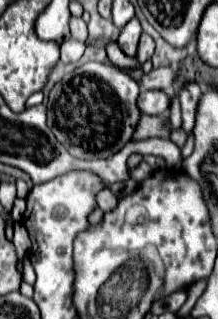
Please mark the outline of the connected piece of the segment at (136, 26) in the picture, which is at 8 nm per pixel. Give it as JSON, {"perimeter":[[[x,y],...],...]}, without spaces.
{"perimeter":[[[132,18],[120,32],[120,38],[118,38],[118,46],[122,48],[122,52],[130,58],[136,58],[136,52],[138,52],[138,40],[140,40],[140,34],[142,34],[142,28],[140,28],[140,22],[138,18]]]}

